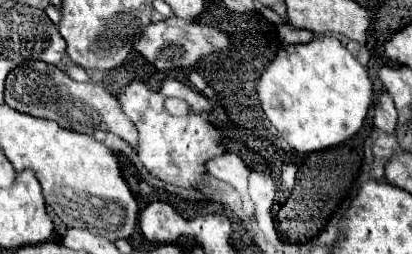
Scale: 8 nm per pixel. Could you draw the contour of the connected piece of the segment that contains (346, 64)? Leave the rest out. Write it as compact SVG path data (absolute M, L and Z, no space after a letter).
M323 36L307 44L283 44L261 72L257 96L265 116L287 144L309 154L337 146L361 128L373 100L373 86L365 66L335 36Z

